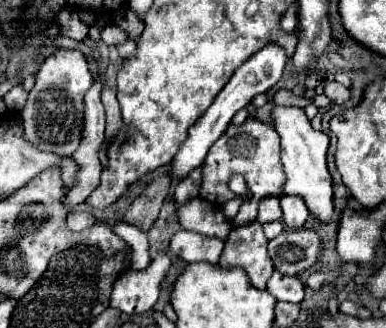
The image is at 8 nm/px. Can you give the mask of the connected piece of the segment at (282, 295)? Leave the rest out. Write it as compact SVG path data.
M274 271L268 279L268 293L272 293L278 301L300 303L304 299L304 285L298 277L288 277L280 271Z

